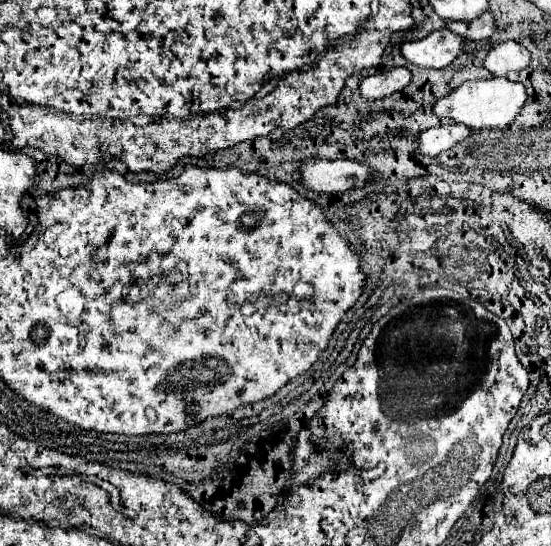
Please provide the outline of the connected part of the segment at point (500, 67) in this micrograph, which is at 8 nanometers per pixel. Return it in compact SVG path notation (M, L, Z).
M514 40L502 42L494 46L488 56L484 66L494 74L494 76L506 76L512 70L524 70L530 64L530 54L524 46L520 46Z

